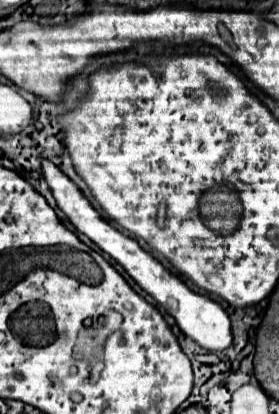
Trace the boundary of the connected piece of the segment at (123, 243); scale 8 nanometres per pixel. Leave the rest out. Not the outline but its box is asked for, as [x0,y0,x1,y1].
[42,160,232,352]

